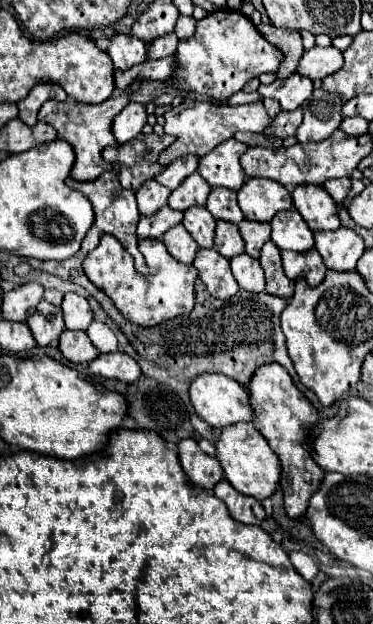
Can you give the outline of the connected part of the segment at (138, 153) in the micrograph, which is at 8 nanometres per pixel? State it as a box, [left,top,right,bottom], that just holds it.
[102,132,174,190]

